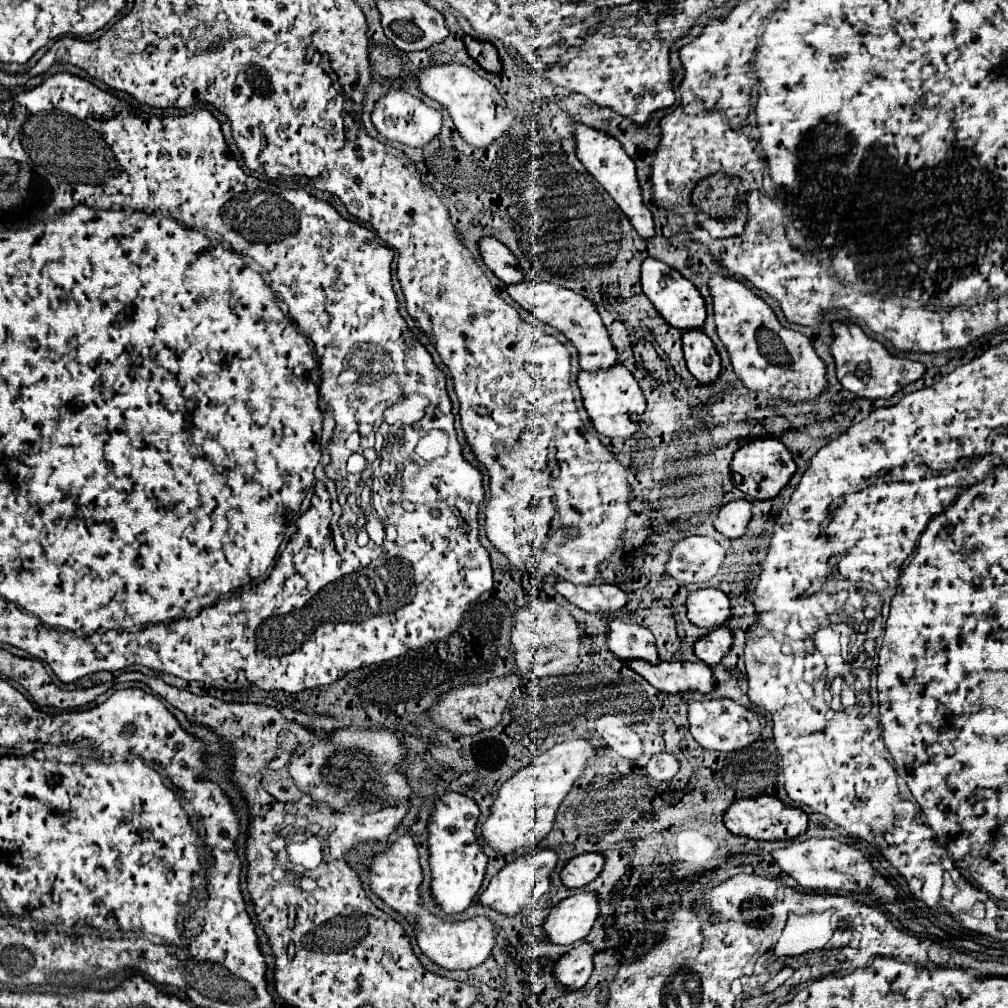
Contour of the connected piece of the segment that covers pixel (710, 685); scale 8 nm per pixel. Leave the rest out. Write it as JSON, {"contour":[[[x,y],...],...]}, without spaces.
{"contour":[[[643,660],[627,662],[635,672],[639,672],[651,686],[665,694],[699,692],[709,694],[715,690],[717,680],[713,670],[703,662],[659,662],[649,664]]]}

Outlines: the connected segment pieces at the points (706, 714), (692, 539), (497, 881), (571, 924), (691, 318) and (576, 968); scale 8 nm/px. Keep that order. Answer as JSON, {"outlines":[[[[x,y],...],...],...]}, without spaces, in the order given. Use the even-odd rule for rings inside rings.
{"outlines":[[[[689,700],[689,728],[693,738],[707,750],[735,752],[759,740],[767,720],[765,716],[743,708],[733,700]]],[[[689,536],[673,546],[665,572],[685,584],[711,580],[725,560],[725,548],[713,538]]],[[[543,848],[535,854],[517,856],[513,862],[505,864],[489,882],[487,890],[479,896],[479,902],[485,906],[491,906],[507,916],[513,916],[521,912],[525,906],[535,904],[551,886],[551,874],[557,866],[557,854],[551,848]]],[[[579,892],[551,908],[543,930],[553,944],[573,944],[583,940],[599,916],[595,892]]],[[[647,258],[641,266],[641,284],[643,284],[643,292],[645,296],[653,302],[653,306],[657,308],[657,312],[673,326],[679,330],[695,330],[695,328],[703,328],[705,324],[705,302],[703,296],[699,294],[699,290],[685,280],[677,270],[673,270],[671,266]]],[[[581,942],[573,946],[555,964],[557,980],[569,990],[585,986],[585,982],[593,972],[593,956],[595,956],[595,946],[591,946],[591,942]]]]}

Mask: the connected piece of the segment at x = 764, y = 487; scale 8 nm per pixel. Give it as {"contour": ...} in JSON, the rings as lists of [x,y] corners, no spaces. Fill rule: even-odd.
{"contour":[[[757,438],[739,448],[731,460],[731,472],[735,476],[735,486],[751,496],[753,500],[775,498],[791,480],[795,472],[795,462],[787,446],[777,438]],[[739,478],[739,480],[737,480]]]}

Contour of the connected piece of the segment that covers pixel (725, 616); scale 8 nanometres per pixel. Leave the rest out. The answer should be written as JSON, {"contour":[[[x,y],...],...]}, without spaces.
{"contour":[[[705,588],[689,594],[687,616],[699,628],[719,628],[731,618],[729,596],[715,588]]]}

